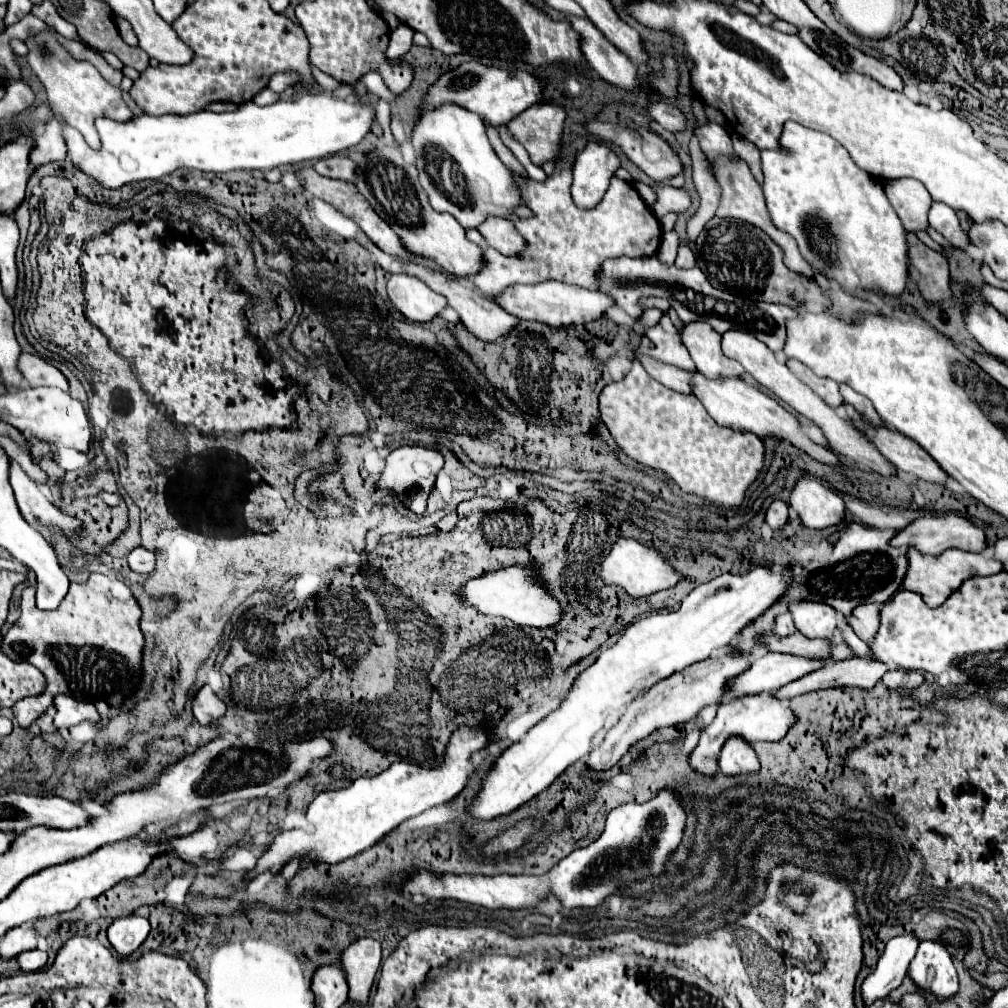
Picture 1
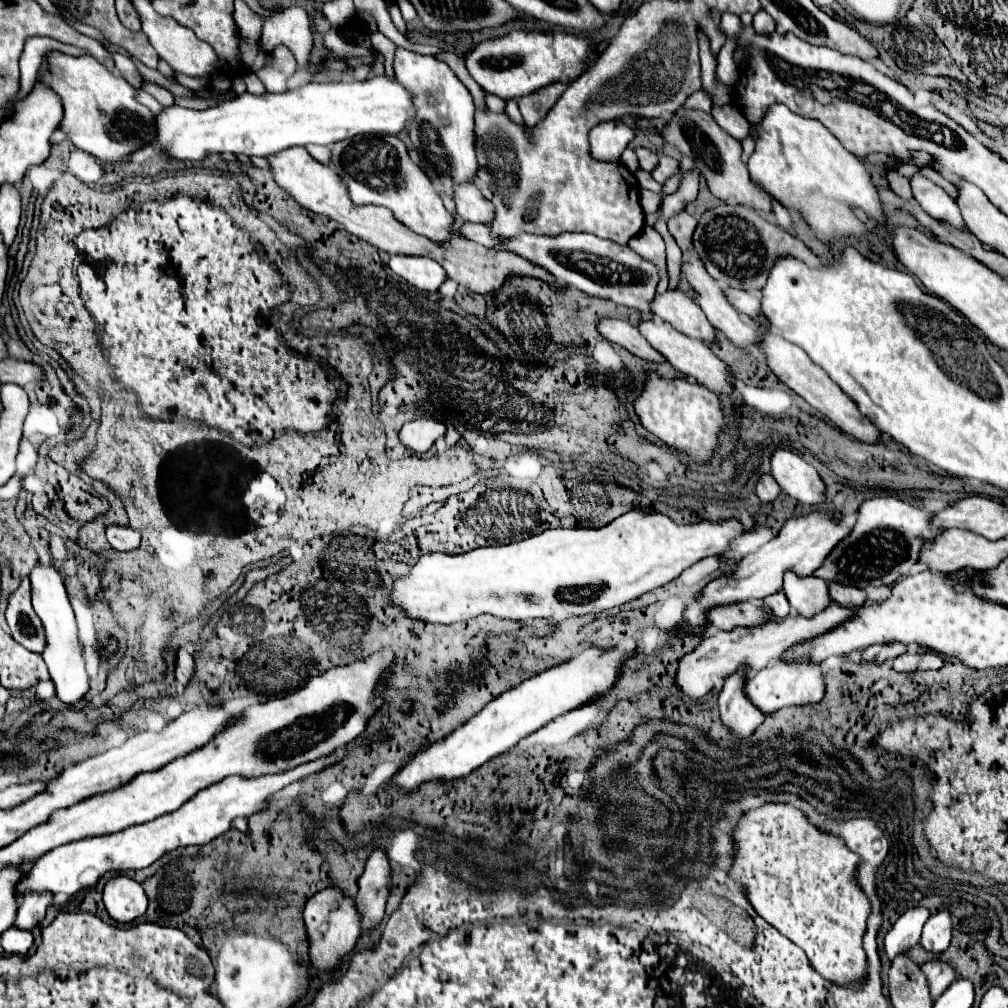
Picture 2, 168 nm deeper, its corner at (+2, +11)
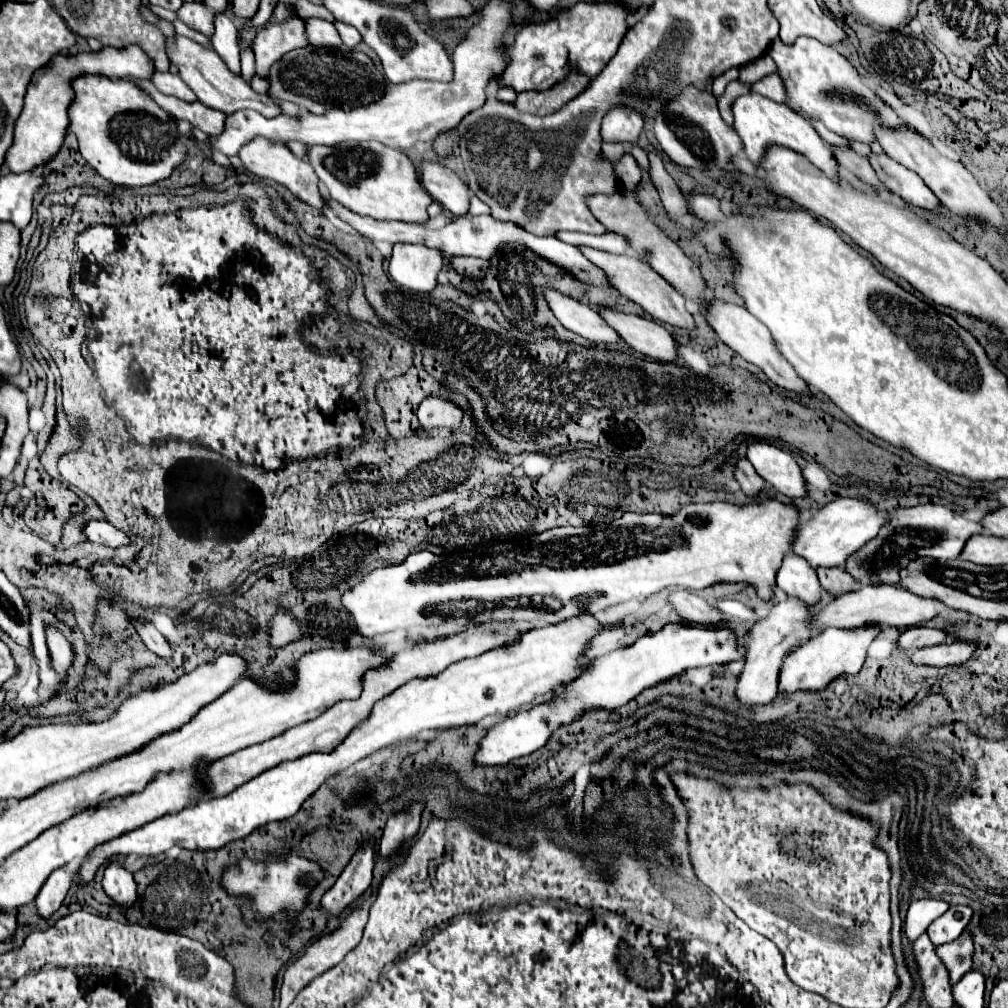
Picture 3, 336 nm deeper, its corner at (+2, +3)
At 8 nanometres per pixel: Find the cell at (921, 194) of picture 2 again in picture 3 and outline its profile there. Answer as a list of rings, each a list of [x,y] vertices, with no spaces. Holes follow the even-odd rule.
[[[870,153],[868,161],[874,167],[878,179],[892,193],[900,195],[904,201],[914,203],[914,205],[924,207],[924,209],[934,209],[934,207],[940,205],[940,201],[936,199],[936,195],[932,195],[932,191],[922,183],[922,179],[914,171],[910,171],[904,165],[896,163],[888,155],[884,155],[884,153],[882,155]]]

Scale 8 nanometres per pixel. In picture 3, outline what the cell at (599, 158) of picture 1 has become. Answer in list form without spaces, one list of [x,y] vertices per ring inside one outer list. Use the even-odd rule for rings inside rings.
[[[616,105],[606,113],[602,121],[602,139],[636,143],[642,129],[644,129],[644,115],[640,111],[636,111],[634,107]]]

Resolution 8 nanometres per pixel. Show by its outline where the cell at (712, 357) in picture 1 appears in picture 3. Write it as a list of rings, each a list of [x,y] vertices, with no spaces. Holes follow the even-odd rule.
[[[578,245],[578,249],[582,251],[582,255],[594,263],[598,269],[604,271],[608,283],[612,287],[616,287],[622,295],[626,295],[628,299],[632,299],[634,303],[638,303],[648,315],[652,315],[654,319],[660,319],[664,323],[670,323],[674,327],[682,327],[682,329],[694,329],[694,319],[686,309],[686,299],[664,279],[660,277],[648,263],[640,261],[634,255],[614,255],[608,251],[600,251],[594,247],[586,247],[586,245]]]

